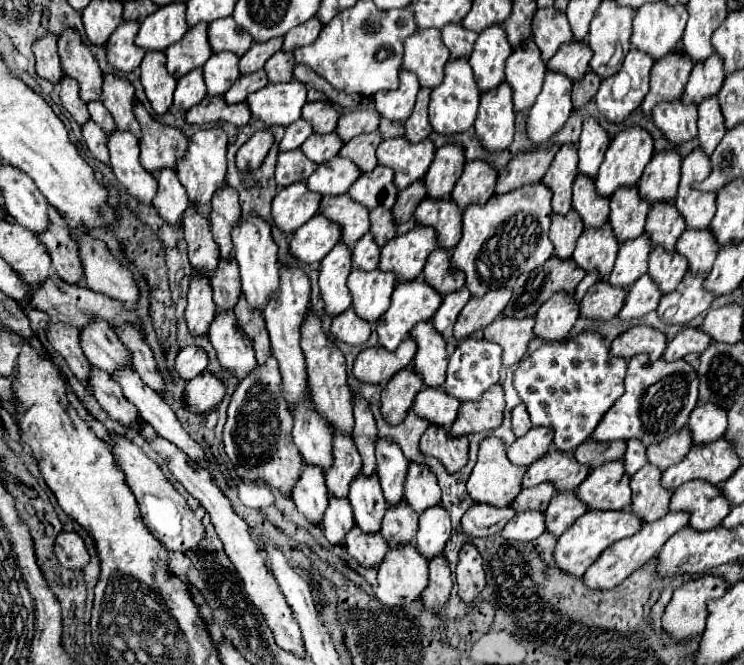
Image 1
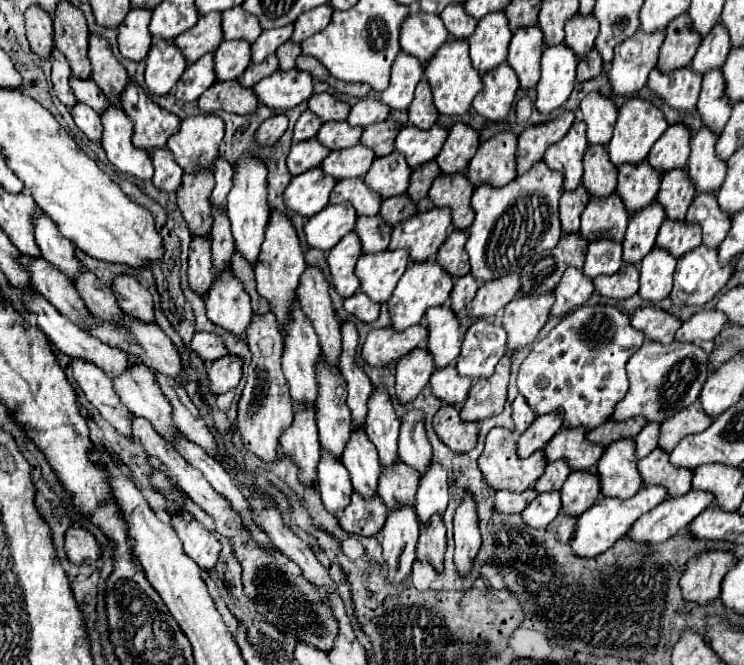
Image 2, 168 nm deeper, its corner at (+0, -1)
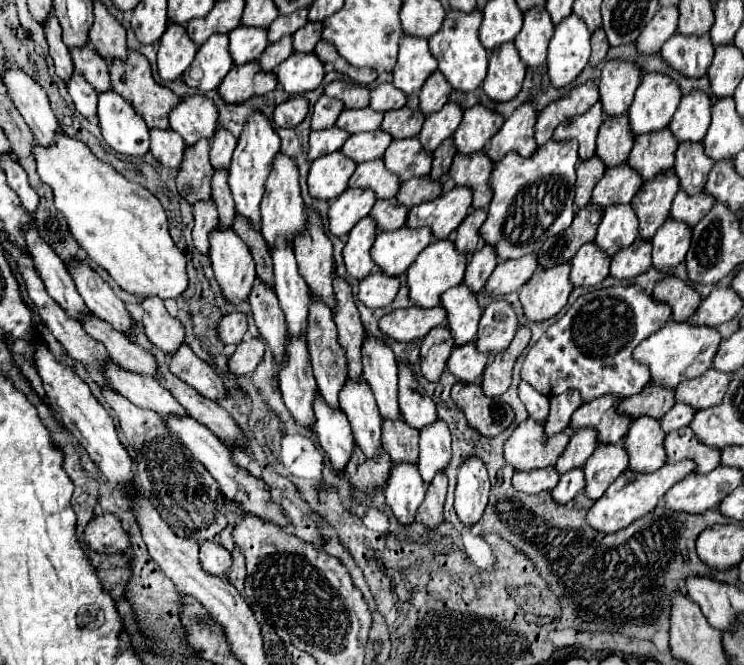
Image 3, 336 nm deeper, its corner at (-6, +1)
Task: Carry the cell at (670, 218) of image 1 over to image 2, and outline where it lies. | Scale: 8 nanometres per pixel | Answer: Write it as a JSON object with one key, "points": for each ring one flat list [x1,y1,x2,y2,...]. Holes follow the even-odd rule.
{"points":[[672,170,668,174,664,174,660,192,656,196,656,202,660,202,660,206,666,212,666,218,672,220,684,220,684,214,688,212,688,206,692,204,696,190,692,188,686,170]]}

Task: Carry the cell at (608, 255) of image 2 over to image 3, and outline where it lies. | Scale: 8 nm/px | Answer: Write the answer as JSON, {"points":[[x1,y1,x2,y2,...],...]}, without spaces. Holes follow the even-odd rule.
{"points":[[614,204,604,210,604,218,598,226,596,242,608,254,614,256,620,248,630,246,638,238,638,218,630,204]]}

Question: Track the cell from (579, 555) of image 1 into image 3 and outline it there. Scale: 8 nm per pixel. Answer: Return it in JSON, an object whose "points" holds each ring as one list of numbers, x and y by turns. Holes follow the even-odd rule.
{"points":[[680,460,678,464,670,464,666,462,662,468,650,472,650,476,634,476,634,472,622,472,622,476,618,476,614,480,614,484,610,484,610,488,594,502,594,506,588,512,588,524,592,528,596,528,598,532,616,532,620,528,626,528,630,522,634,522,640,516,646,516,646,512,650,512,658,500,678,482,682,480,682,476,690,474,694,470,694,462,692,460]]}

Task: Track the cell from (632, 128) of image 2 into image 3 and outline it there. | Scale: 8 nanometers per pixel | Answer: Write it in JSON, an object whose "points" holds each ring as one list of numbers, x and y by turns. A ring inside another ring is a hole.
{"points":[[660,72,644,74,628,110,634,136,666,128,680,104,680,98,680,86,670,76]]}

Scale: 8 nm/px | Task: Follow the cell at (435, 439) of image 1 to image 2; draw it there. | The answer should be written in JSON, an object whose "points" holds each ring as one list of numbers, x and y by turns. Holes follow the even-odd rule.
{"points":[[442,406,436,412,432,426,438,438,456,454,466,454,476,446,478,422,462,422,458,408,454,406]]}

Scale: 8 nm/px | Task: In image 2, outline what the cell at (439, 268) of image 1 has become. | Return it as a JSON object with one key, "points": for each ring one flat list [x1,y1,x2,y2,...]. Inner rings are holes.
{"points":[[454,230,446,242,440,246,438,254,436,254,436,262,452,276,452,278,460,278,462,274,470,272,468,266,468,254,464,250,466,244,466,232,458,232]]}

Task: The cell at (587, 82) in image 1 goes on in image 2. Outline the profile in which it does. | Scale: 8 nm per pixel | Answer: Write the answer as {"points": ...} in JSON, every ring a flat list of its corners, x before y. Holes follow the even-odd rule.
{"points":[[592,50,584,60,578,62,578,76,576,76,576,80,578,82,588,82,588,80,600,76,602,68,604,68,604,64,602,64,600,54,596,50]]}

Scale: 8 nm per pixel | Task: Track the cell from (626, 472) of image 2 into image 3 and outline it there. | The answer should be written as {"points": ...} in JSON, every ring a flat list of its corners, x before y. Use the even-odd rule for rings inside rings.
{"points":[[640,416,630,426,624,448,630,458,630,470,634,472,654,472,662,464,666,464,666,452,662,448,666,432,662,432,660,420,650,420,648,416]]}

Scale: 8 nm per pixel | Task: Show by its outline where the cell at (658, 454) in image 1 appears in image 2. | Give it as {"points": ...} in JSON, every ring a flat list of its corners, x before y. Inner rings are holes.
{"points":[[694,402,692,406,678,412,674,418,670,418,668,422,664,422,660,426,658,446,670,454,676,448,676,442,680,442,682,438,686,438,690,434,698,434,698,432,706,430,710,424,712,424,712,420,704,414,700,402]]}

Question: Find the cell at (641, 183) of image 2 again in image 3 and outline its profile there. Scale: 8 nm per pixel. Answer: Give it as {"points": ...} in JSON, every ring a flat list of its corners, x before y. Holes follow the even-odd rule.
{"points":[[670,128,650,132,650,136,638,136,628,156,628,164,640,172,642,180,650,180,674,166,676,148,678,140,670,136]]}

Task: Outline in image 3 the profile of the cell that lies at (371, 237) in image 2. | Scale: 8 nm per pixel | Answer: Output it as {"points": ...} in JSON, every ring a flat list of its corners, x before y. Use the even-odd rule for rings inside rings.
{"points":[[376,200,370,216,374,216,378,230,396,230,406,224,408,208,396,200]]}

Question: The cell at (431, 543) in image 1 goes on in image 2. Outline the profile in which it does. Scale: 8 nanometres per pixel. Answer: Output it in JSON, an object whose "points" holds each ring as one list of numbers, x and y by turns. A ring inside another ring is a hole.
{"points":[[432,462,424,478,420,480,418,494,416,494,416,516,420,526,428,526,432,516,444,514,448,506,448,476,446,470,438,464]]}

